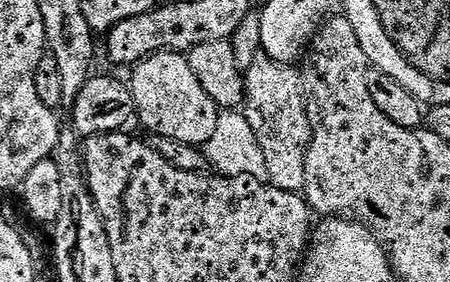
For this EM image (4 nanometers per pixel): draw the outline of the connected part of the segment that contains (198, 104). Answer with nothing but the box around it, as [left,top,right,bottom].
[132,52,219,147]

